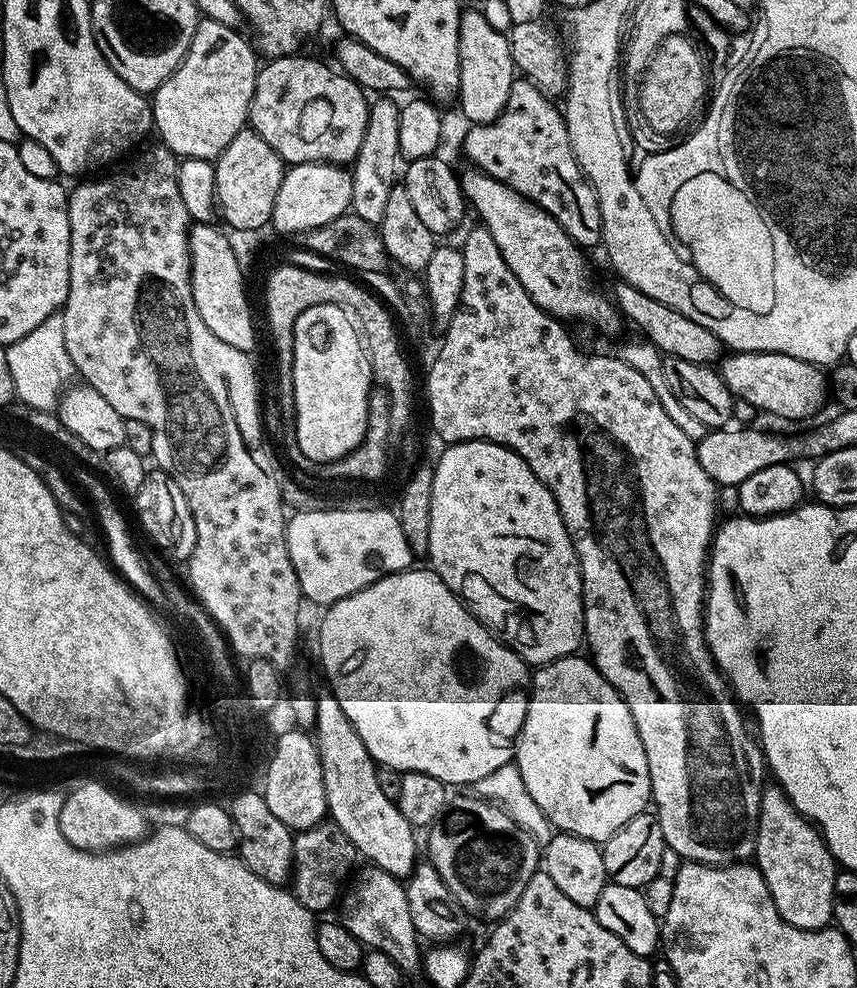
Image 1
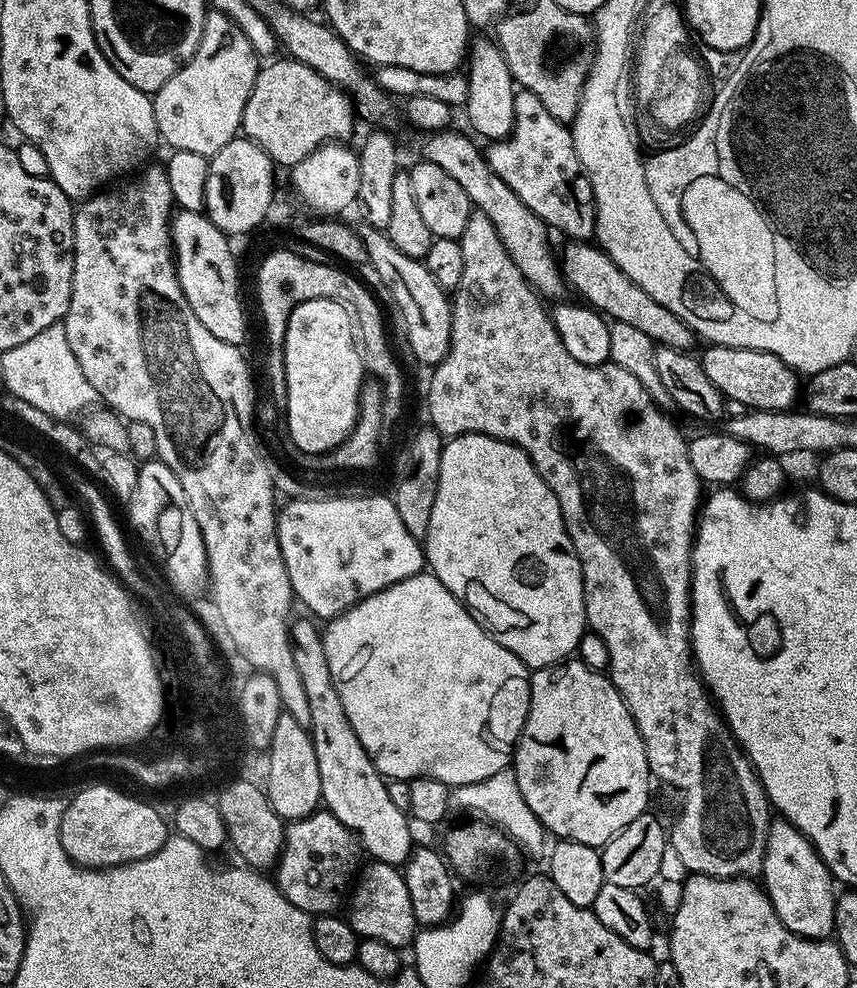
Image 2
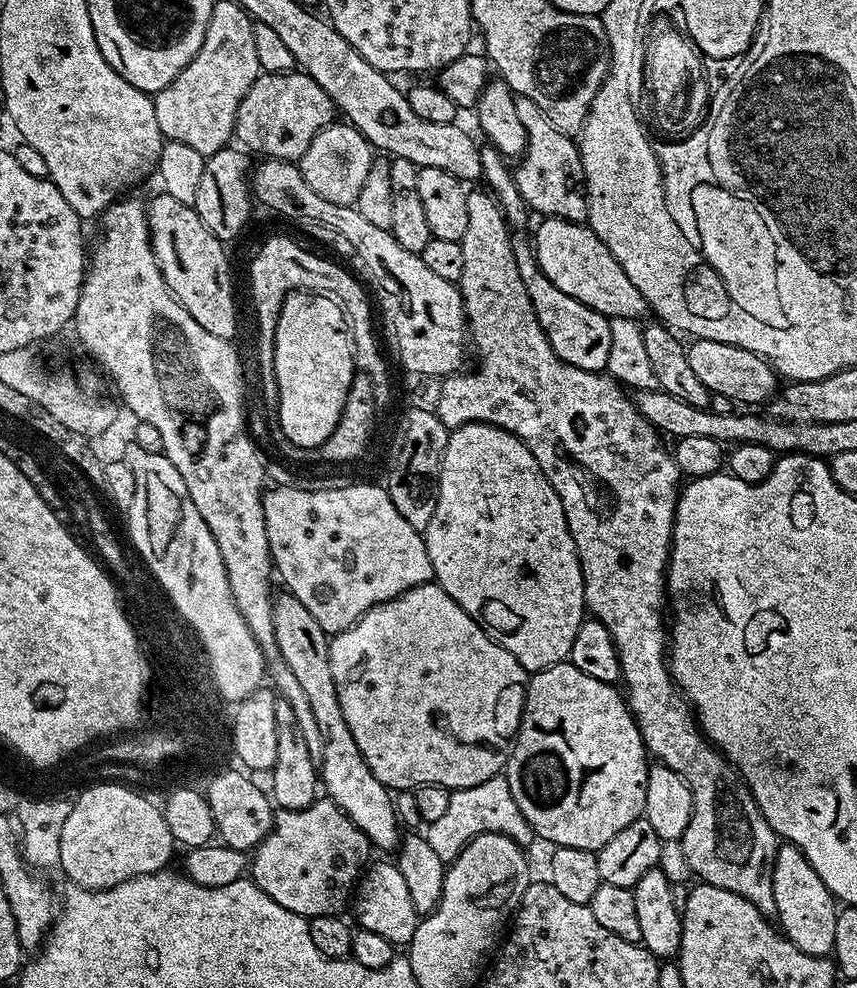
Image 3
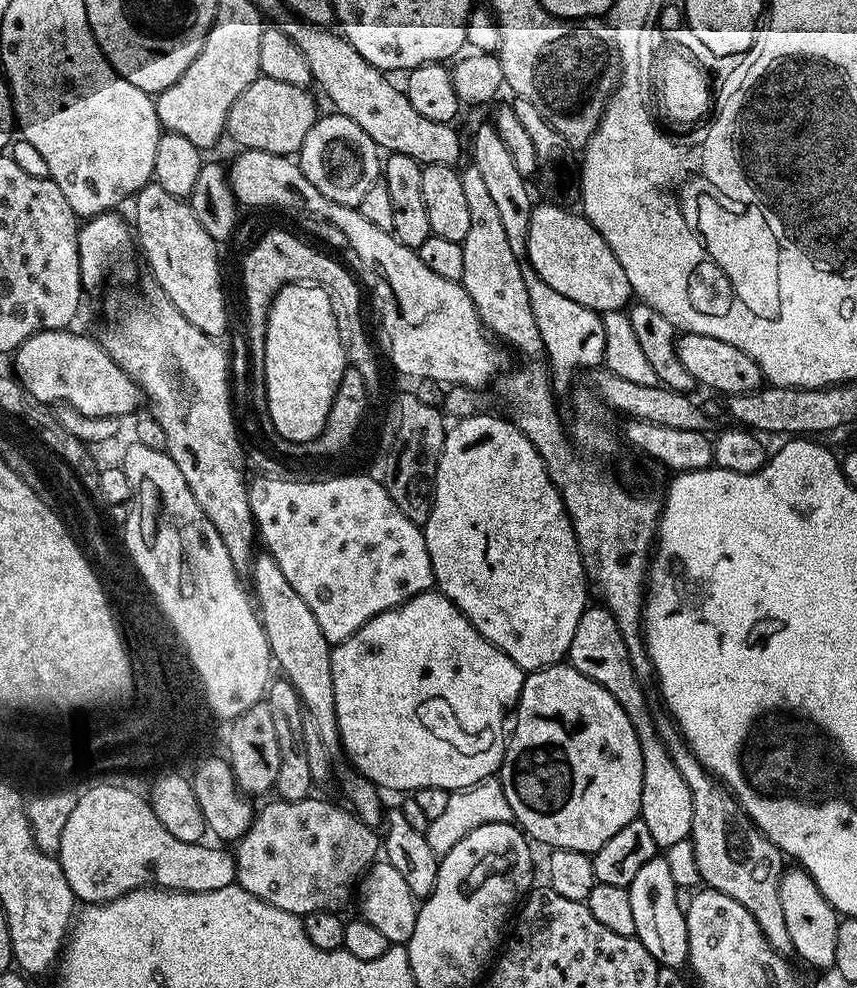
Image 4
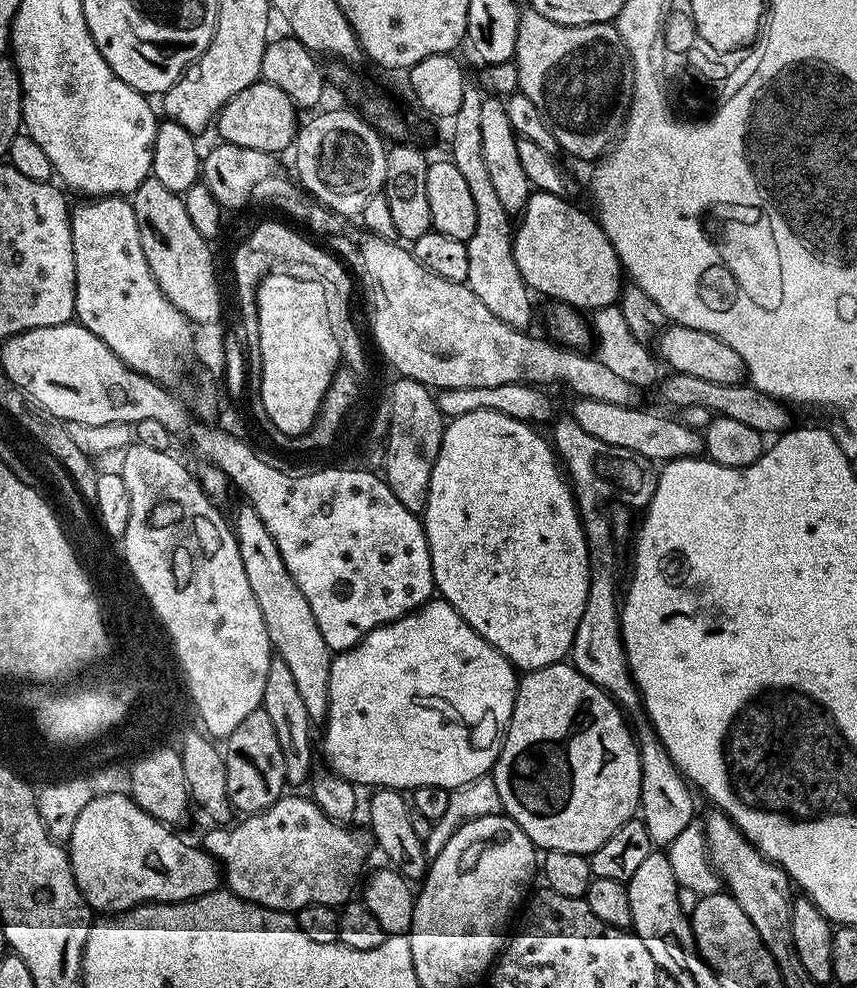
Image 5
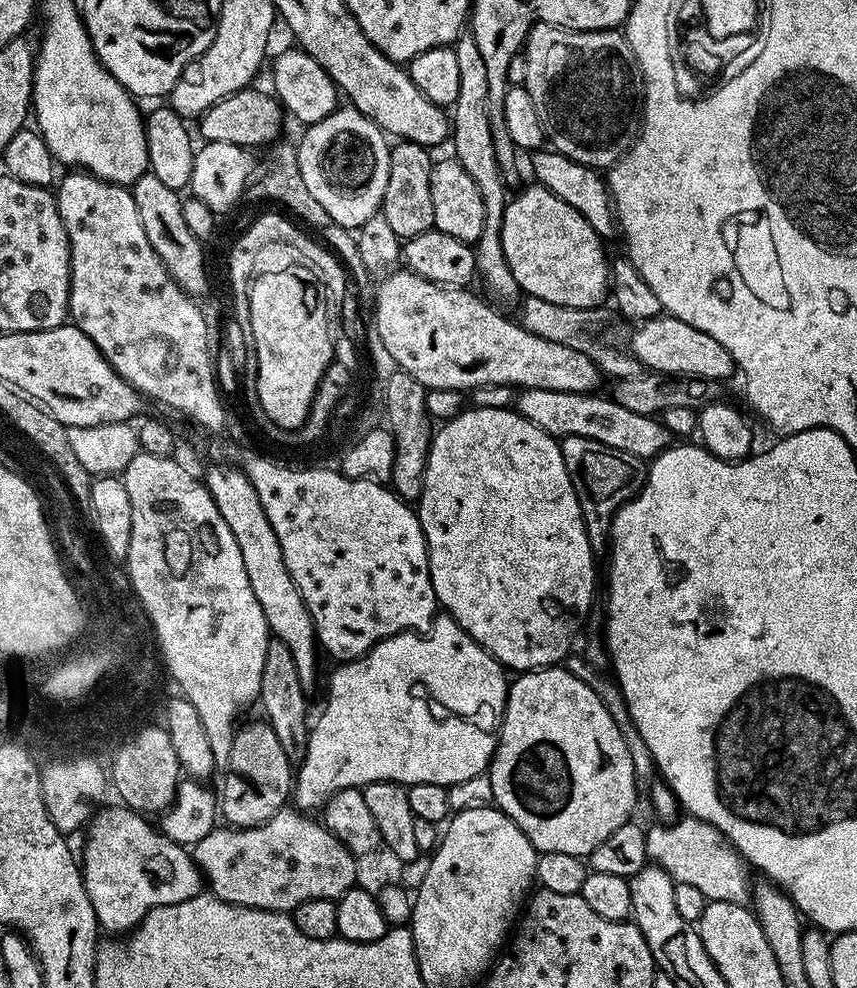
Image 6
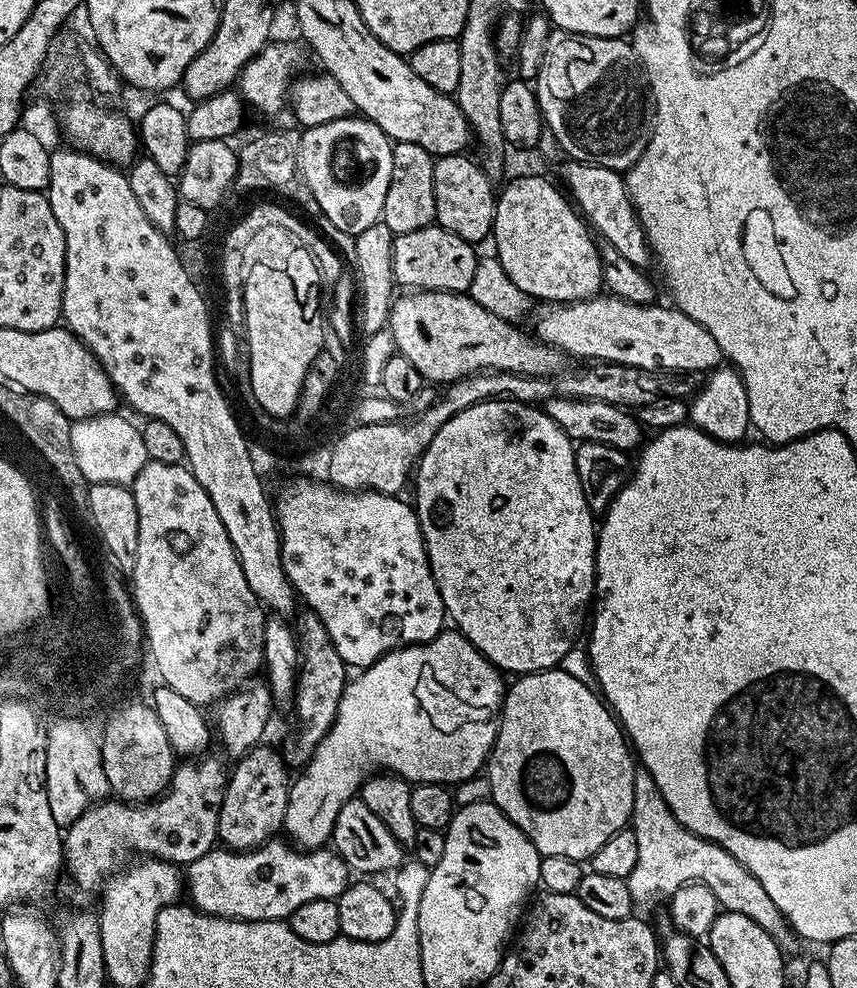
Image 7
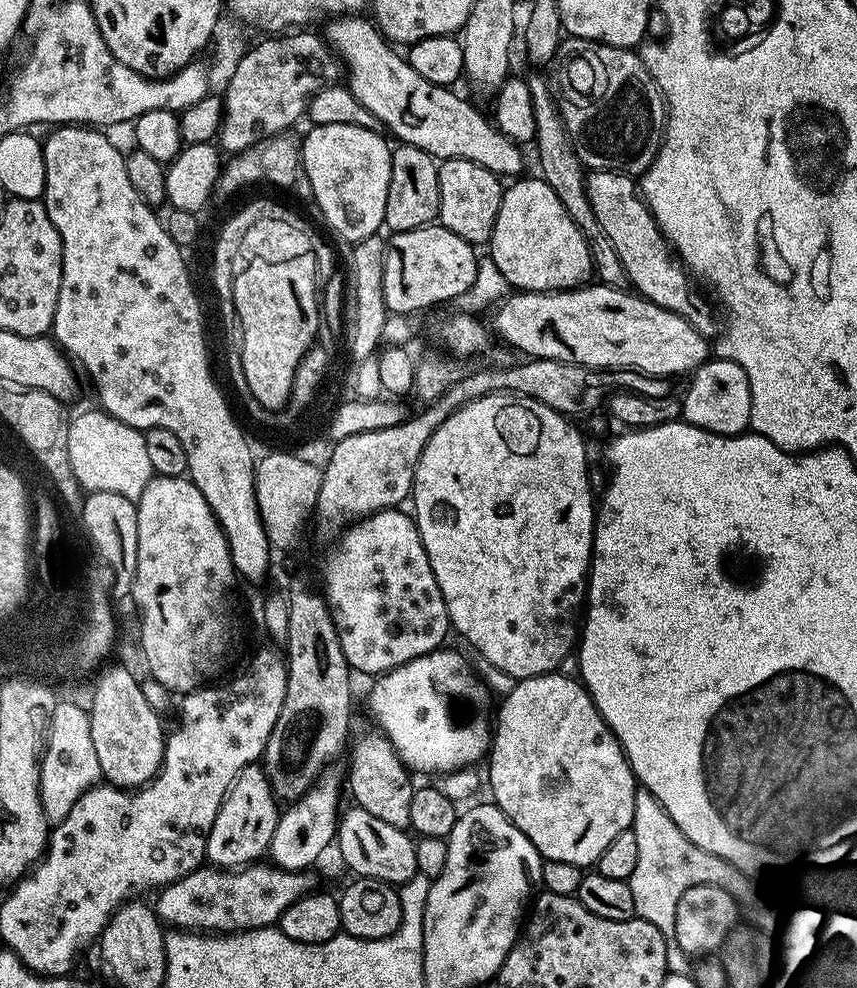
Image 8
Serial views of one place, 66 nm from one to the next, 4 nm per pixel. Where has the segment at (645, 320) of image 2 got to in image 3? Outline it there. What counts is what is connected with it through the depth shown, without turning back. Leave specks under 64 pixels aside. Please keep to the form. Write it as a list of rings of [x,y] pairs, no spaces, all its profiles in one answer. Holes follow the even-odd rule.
[[[544,218],[539,222],[541,224],[536,228],[536,236],[534,234],[536,260],[546,278],[558,290],[610,320],[639,321],[640,316],[649,315],[648,303],[646,298],[642,298],[638,286],[626,278],[626,270],[618,266],[614,254],[610,254],[602,238],[598,238],[598,234],[594,234],[587,223],[555,218]]]

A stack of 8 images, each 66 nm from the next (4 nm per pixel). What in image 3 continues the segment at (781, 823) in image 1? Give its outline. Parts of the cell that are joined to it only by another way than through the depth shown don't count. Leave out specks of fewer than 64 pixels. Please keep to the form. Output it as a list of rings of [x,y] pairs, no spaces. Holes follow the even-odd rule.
[[[787,842],[776,850],[774,866],[774,906],[778,927],[798,950],[811,956],[828,956],[834,946],[834,922],[838,911],[838,901],[832,891],[822,882],[818,870],[809,862],[807,856]]]

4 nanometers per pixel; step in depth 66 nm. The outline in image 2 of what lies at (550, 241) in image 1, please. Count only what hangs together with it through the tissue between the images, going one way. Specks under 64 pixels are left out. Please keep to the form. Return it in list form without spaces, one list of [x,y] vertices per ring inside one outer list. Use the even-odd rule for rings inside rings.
[[[452,131],[427,133],[421,139],[424,141],[420,144],[421,153],[419,155],[425,160],[434,162],[434,166],[442,166],[442,170],[446,170],[446,174],[450,174],[450,178],[454,178],[454,182],[458,182],[458,186],[462,186],[462,190],[466,190],[473,209],[484,212],[486,218],[490,218],[490,222],[494,222],[494,230],[498,230],[498,238],[502,238],[502,246],[506,246],[506,254],[510,254],[510,258],[514,258],[514,266],[518,266],[518,270],[522,270],[526,282],[536,293],[544,298],[549,298],[548,296],[563,297],[560,295],[566,292],[566,281],[558,263],[557,253],[552,253],[552,244],[548,241],[548,235],[550,235],[548,225],[538,219],[520,201],[518,194],[514,194],[514,190],[510,190],[510,186],[506,186],[506,182],[502,182],[502,178],[498,178],[498,174],[494,174],[494,170],[490,170],[487,155],[482,148],[475,144],[477,141],[471,135],[463,136],[460,132]]]

